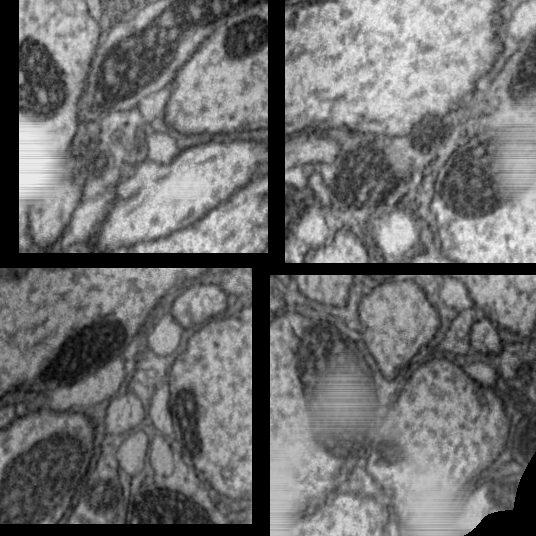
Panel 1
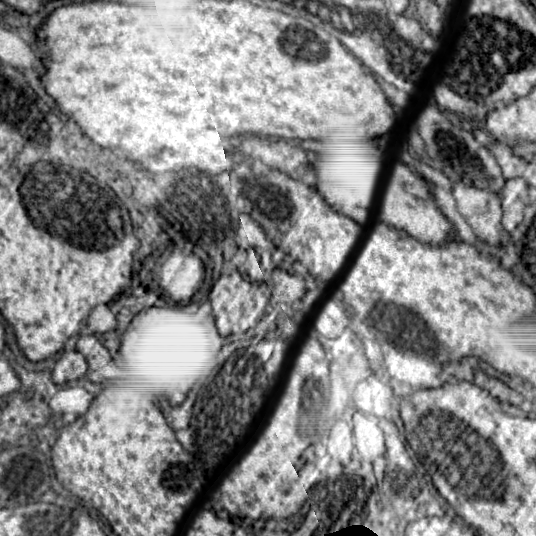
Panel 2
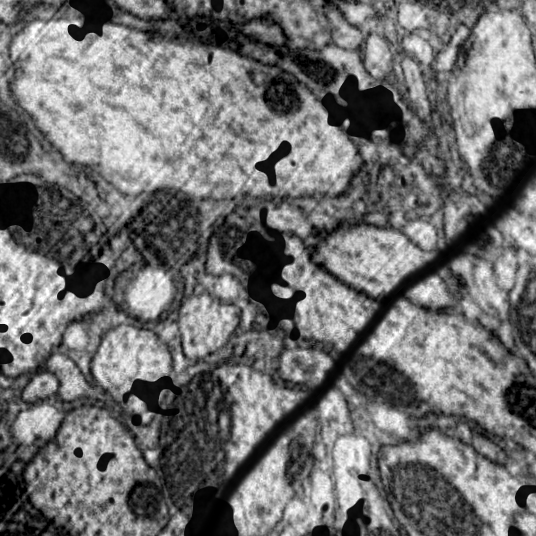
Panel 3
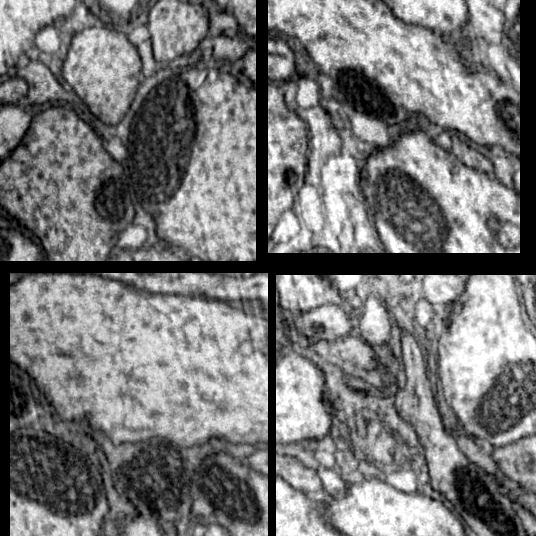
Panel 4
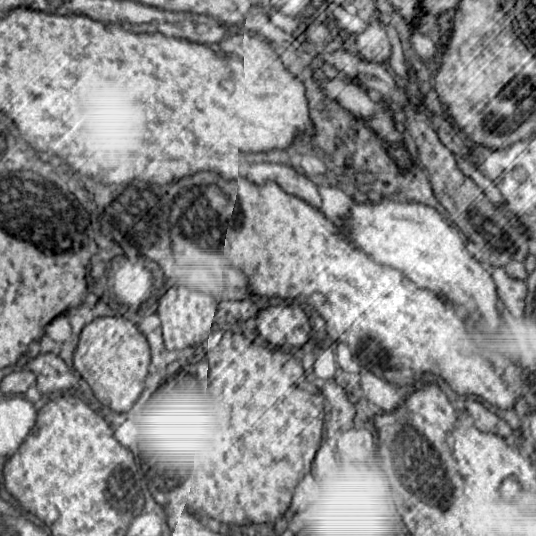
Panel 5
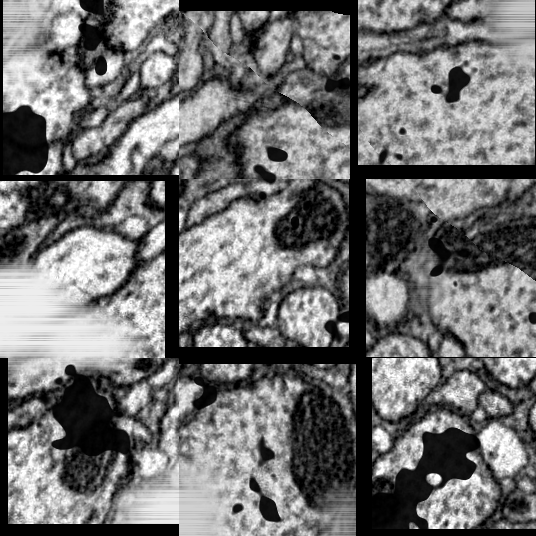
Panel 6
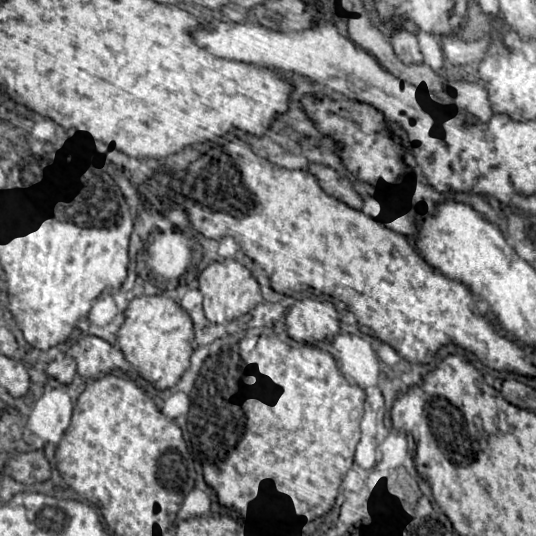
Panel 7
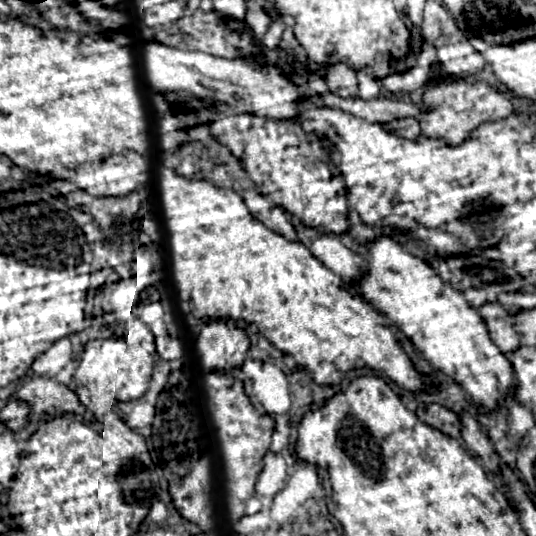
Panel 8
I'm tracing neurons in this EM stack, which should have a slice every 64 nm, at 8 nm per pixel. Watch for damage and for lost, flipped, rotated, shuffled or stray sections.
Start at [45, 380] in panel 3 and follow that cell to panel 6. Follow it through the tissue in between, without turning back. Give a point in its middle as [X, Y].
[495, 405]

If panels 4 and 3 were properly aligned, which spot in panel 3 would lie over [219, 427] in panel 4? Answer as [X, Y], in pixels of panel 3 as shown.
[227, 178]

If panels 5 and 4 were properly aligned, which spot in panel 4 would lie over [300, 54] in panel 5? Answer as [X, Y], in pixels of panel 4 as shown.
[304, 342]

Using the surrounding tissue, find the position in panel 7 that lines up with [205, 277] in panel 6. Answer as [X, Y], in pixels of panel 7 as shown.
[333, 254]

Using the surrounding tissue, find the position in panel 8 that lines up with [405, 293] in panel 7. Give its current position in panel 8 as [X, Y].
[324, 321]

